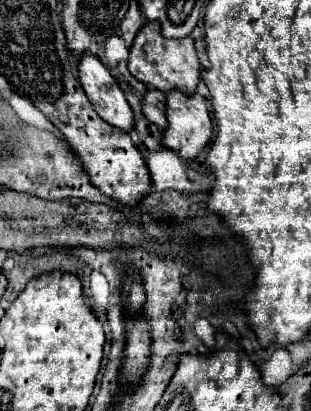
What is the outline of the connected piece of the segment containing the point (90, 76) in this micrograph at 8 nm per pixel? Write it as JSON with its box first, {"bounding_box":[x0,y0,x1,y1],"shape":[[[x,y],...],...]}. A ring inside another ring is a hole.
{"bounding_box":[77,53,135,131],"shape":[[[85,53],[79,59],[77,69],[81,87],[87,99],[91,101],[93,109],[97,111],[97,115],[121,131],[131,131],[135,127],[133,111],[121,87],[117,85],[109,69],[101,63],[101,59],[91,53]]]}

